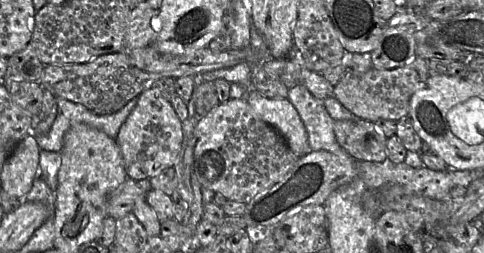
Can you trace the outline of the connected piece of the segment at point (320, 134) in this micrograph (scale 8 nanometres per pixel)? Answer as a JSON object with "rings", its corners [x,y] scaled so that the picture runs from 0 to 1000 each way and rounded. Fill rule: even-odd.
{"rings":[[[626,332],[597,352],[593,391],[614,435],[632,506],[643,597],[671,593],[705,625],[727,625],[694,553],[690,474],[669,395],[651,387]]]}

